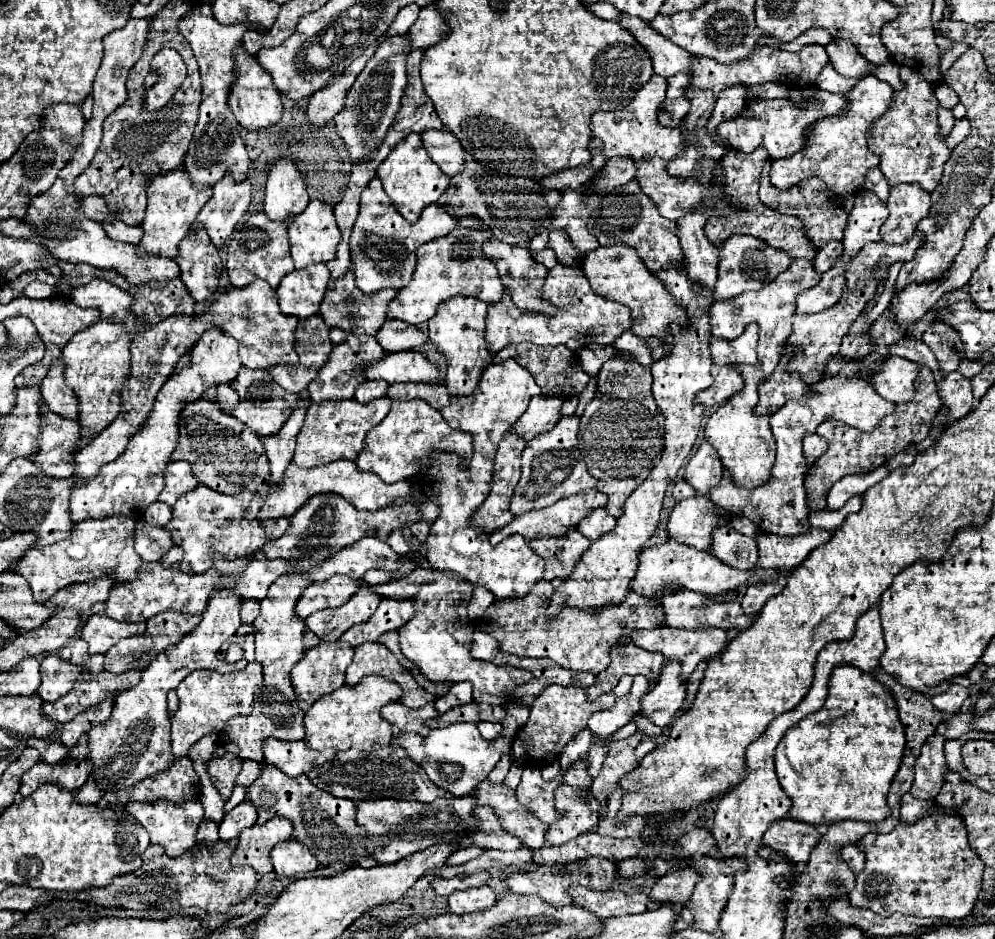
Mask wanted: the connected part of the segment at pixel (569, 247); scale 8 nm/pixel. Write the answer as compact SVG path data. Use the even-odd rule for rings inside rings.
M553 230L553 232L549 234L549 248L555 252L559 264L569 264L569 266L573 266L573 264L577 264L577 262L583 258L583 254L579 254L579 252L573 248L573 244L569 242L569 238L567 238L561 230Z

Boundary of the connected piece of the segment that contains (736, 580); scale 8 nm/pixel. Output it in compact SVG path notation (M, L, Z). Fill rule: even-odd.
M667 540L665 544L655 544L641 550L637 574L631 580L631 590L637 594L653 596L665 586L673 586L673 588L677 586L677 588L687 588L693 592L717 596L721 592L747 588L749 584L757 584L757 580L773 580L773 576L777 576L777 572L757 572L757 568L741 572L733 566L721 564L721 560L717 560L709 550L697 550L685 544L677 544L675 540Z

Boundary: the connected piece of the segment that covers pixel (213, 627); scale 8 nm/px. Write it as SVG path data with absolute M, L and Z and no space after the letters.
M213 588L207 600L207 608L201 614L201 622L195 626L195 630L185 634L179 644L169 646L165 648L165 652L157 654L157 658L141 674L141 682L115 698L111 718L89 732L91 774L89 780L75 792L75 800L79 804L97 806L107 790L117 792L129 788L139 780L157 776L157 772L165 772L165 768L171 768L173 754L169 740L171 720L167 714L167 692L177 688L179 682L197 668L209 668L227 674L243 670L247 666L245 658L229 664L221 654L223 644L227 644L227 640L241 626L239 606L241 598L231 588Z

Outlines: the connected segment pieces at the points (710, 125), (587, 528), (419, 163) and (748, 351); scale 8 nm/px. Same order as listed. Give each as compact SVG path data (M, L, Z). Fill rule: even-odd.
M731 86L731 88L725 88L721 92L721 96L717 98L715 102L715 108L713 108L713 114L707 122L707 134L713 136L713 140L717 144L723 144L725 150L733 150L729 144L725 144L721 140L721 136L717 136L717 126L725 120L735 120L743 108L745 108L745 90L747 86Z
M597 508L597 512L589 512L589 516L585 516L585 520L581 520L581 524L577 526L577 530L587 536L589 540L597 540L599 536L611 532L615 528L617 520L613 516L609 516L603 508Z
M415 132L405 136L405 140L401 140L401 144L397 144L397 148L393 148L393 152L379 164L377 176L381 178L383 188L385 188L387 196L391 198L391 202L395 204L395 208L409 222L415 222L425 206L429 206L433 202L439 202L439 196L445 192L445 188L449 186L449 180L451 180L427 156L423 140Z
M749 324L749 328L745 328L745 332L735 340L713 338L709 346L713 362L715 364L735 362L757 366L757 336L759 336L757 324Z

